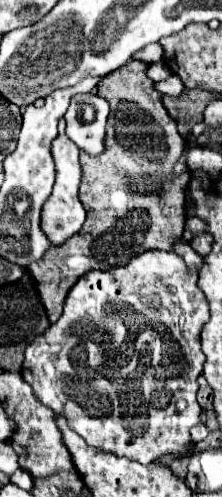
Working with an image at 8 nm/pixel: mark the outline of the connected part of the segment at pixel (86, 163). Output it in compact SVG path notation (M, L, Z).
M131 60L127 62L127 66L103 76L97 82L97 94L109 102L111 112L107 122L107 150L95 158L81 152L83 180L79 188L79 200L87 210L87 220L75 236L71 236L61 246L53 246L39 262L27 268L37 280L39 296L47 306L51 322L59 320L67 292L83 274L91 270L113 270L117 266L125 266L131 258L135 258L135 254L143 254L147 250L171 250L171 238L183 234L183 182L187 182L187 172L173 180L171 170L185 148L185 140L177 130L177 120L163 106L163 94L155 90L155 82L147 76L147 68L149 64L141 60Z

